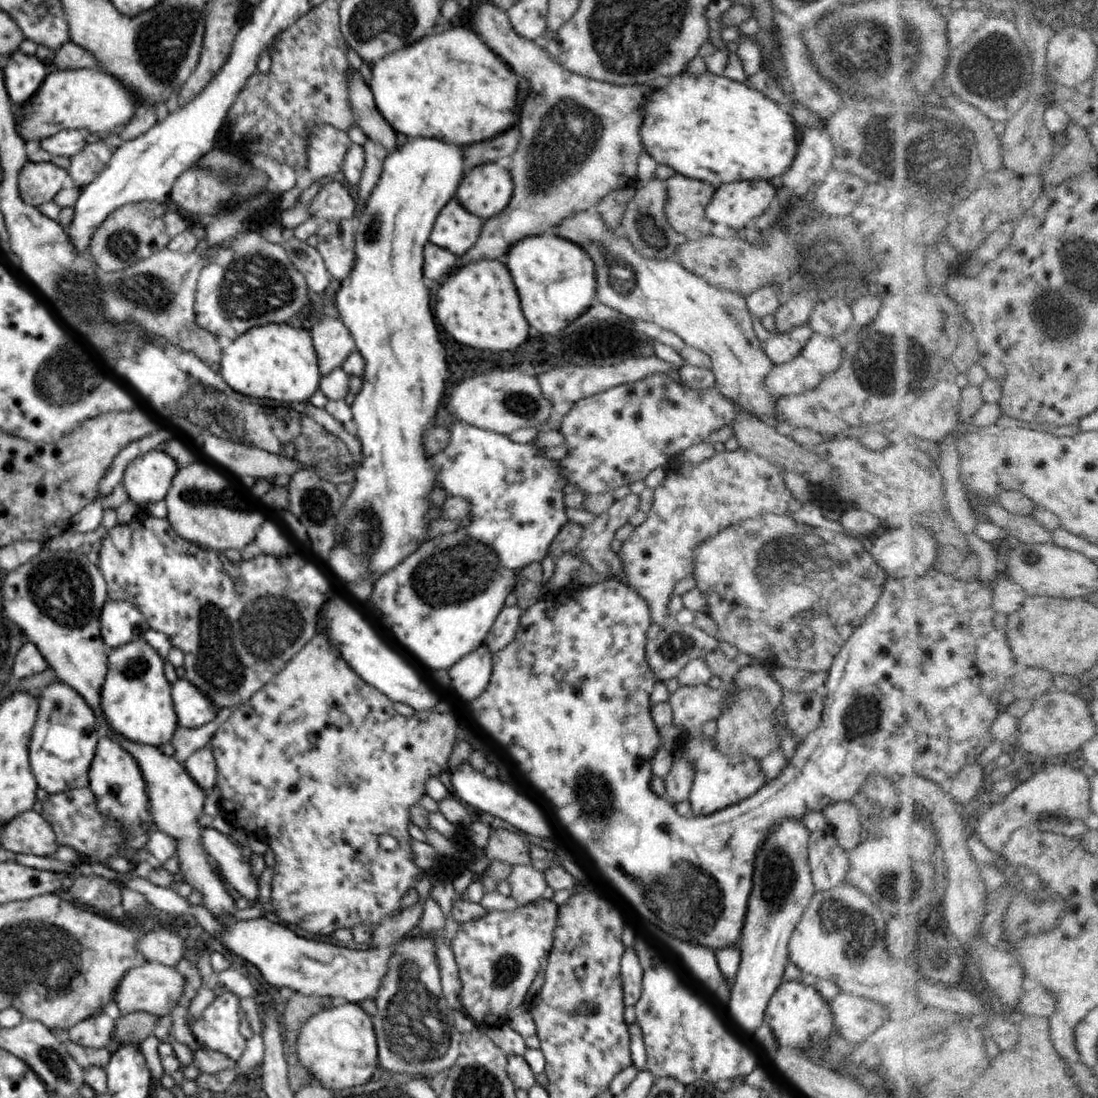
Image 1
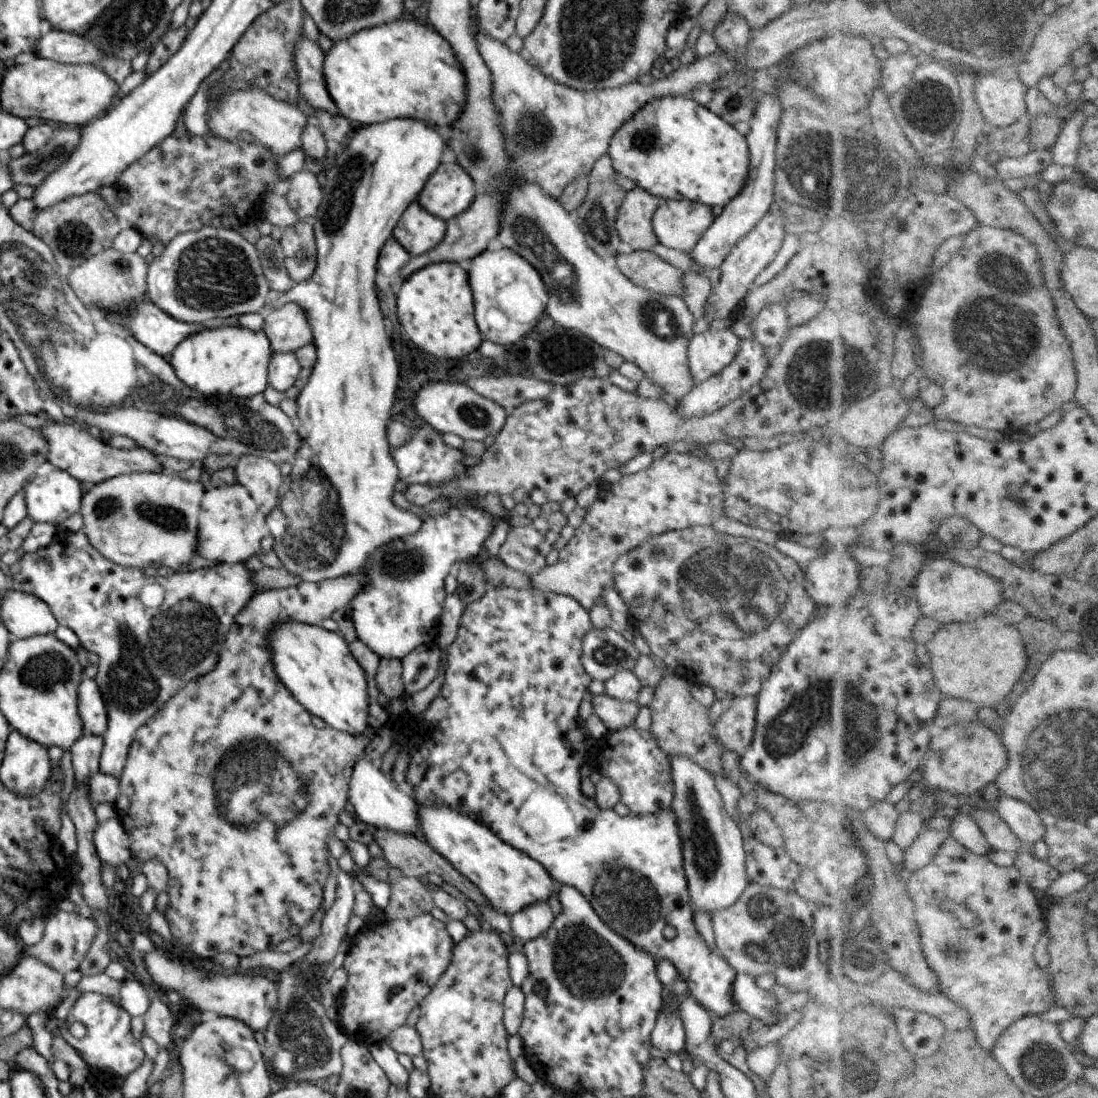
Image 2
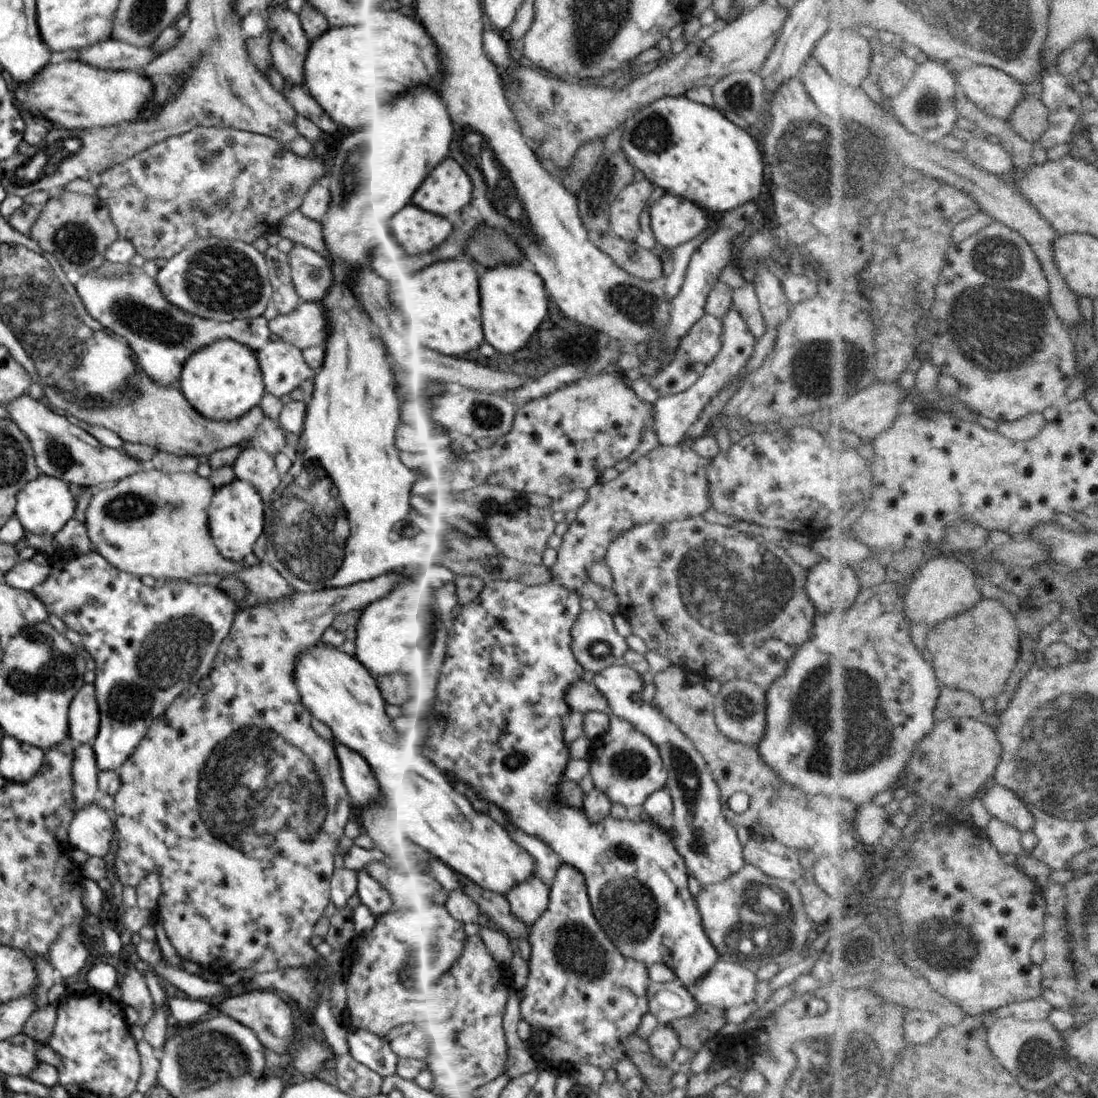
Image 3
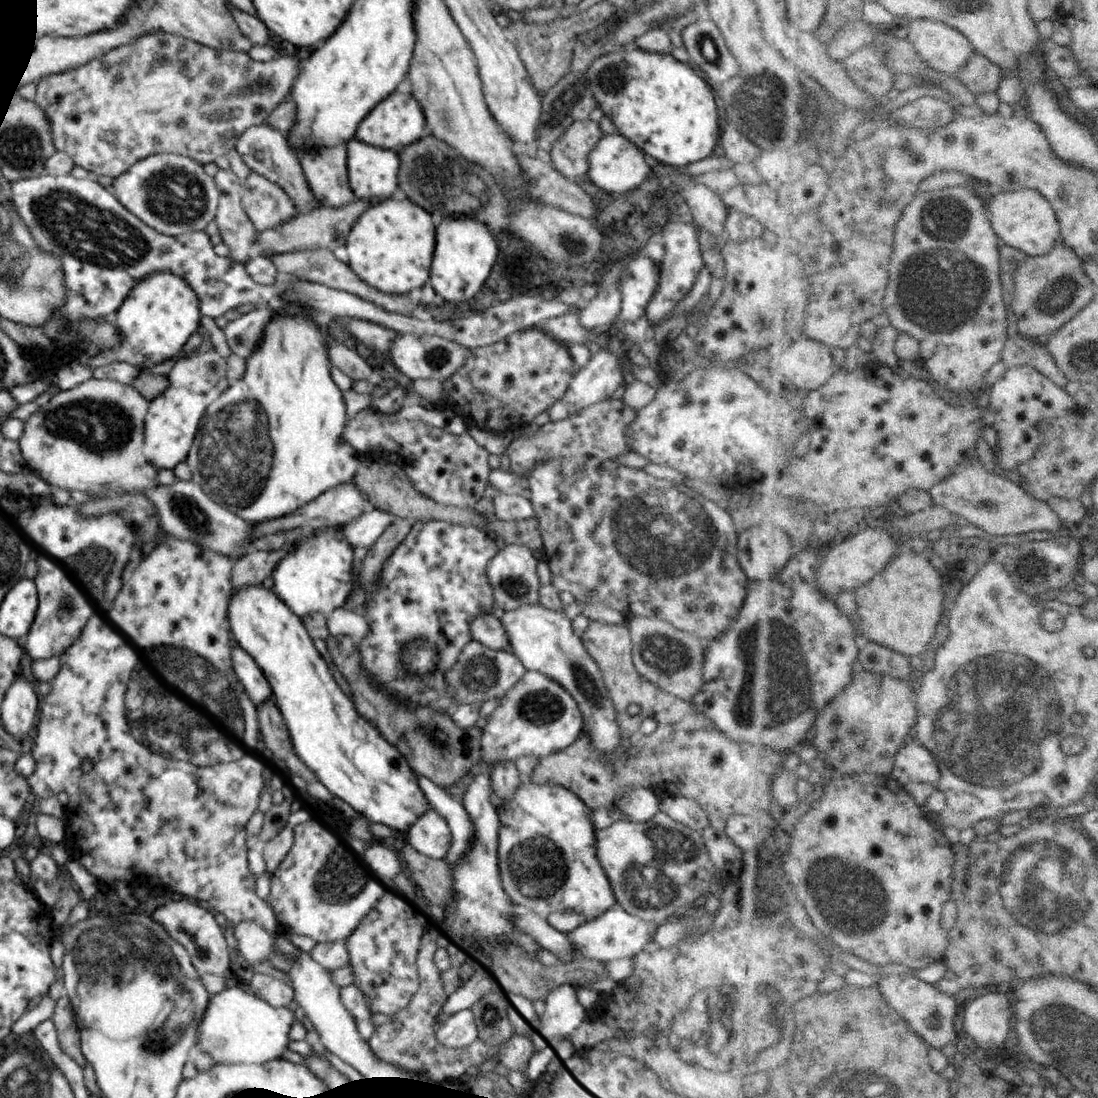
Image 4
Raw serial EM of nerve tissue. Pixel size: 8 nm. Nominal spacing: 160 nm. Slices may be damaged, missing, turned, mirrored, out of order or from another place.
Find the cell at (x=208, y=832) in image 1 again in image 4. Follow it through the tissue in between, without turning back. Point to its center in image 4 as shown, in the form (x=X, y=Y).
(x=20, y=708)

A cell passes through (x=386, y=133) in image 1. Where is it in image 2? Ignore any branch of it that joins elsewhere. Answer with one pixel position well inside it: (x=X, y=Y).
(x=308, y=60)

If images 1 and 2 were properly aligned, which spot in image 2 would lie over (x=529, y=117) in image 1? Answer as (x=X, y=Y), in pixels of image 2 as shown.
(x=496, y=118)

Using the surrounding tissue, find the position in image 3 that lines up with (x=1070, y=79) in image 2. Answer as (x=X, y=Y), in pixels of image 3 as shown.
(x=1070, y=74)

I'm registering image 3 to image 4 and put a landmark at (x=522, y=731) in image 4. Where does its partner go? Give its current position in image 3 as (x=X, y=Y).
(x=606, y=784)

